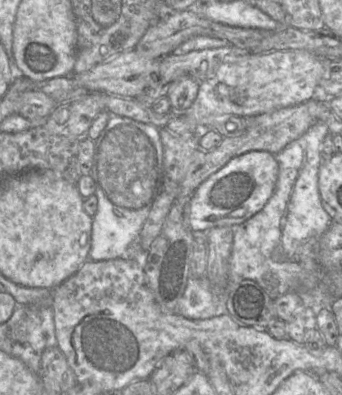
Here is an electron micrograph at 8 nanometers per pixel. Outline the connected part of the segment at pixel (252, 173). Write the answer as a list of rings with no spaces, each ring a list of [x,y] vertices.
[[[251,151],[231,159],[203,182],[190,201],[190,228],[202,234],[214,227],[238,226],[257,214],[274,193],[279,165],[275,155],[267,151]]]

